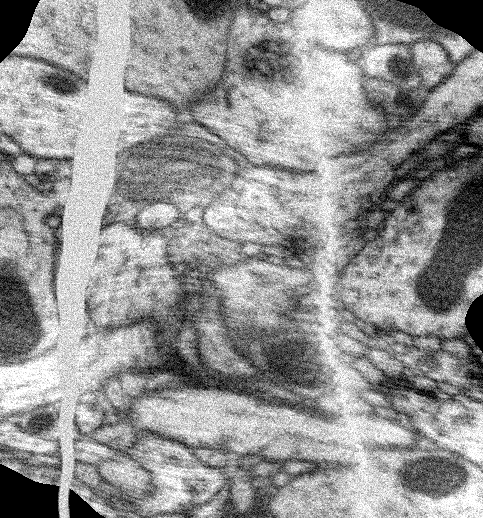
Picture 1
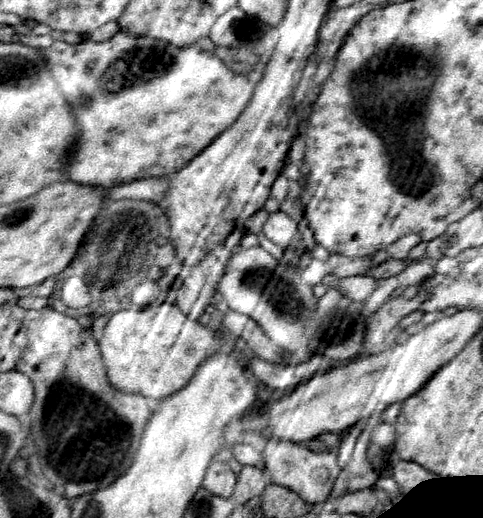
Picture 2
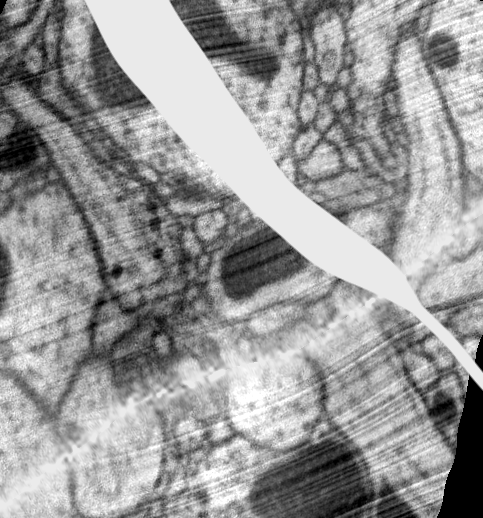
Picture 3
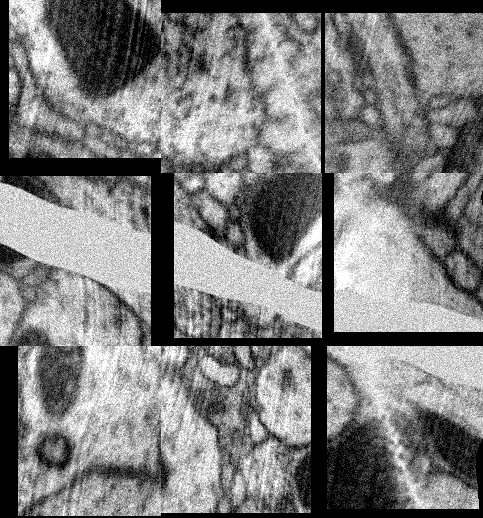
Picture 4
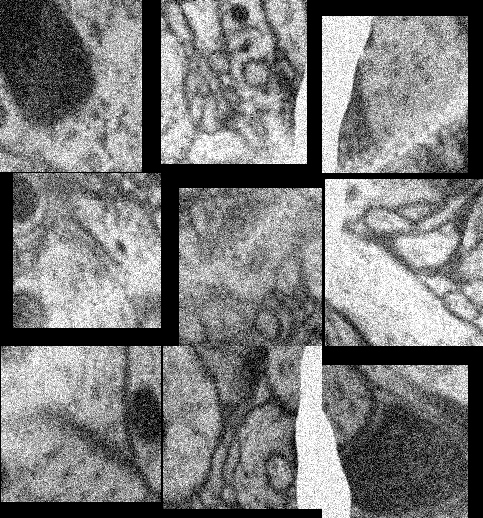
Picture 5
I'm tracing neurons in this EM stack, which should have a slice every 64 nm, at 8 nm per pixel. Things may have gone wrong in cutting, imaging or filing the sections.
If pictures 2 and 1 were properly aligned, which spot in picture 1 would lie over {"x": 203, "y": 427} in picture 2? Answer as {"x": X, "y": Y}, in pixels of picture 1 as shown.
{"x": 110, "y": 367}

